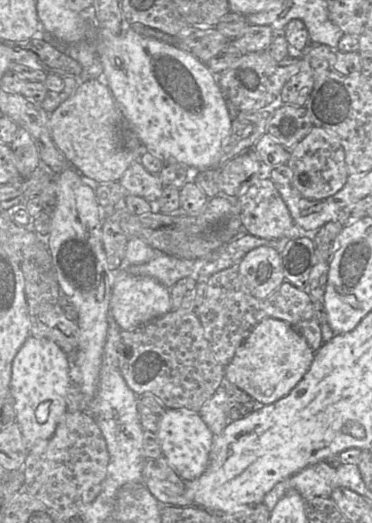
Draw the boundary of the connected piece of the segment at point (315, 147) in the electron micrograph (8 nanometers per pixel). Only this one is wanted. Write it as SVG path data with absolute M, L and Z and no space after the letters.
M318 126L311 131L290 151L287 162L292 170L292 186L309 200L323 200L343 188L349 172L345 162L345 151L338 138Z

